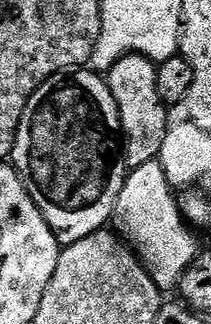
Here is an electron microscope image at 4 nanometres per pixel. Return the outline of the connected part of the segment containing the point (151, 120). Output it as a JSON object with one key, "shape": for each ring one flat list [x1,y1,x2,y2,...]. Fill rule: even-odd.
{"shape":[[137,53,126,55,114,63,114,67,108,70,106,80,110,91,114,95,114,103,118,107,120,116,120,131,124,142,124,162,129,170,142,167,142,163,150,163,159,158,162,151,162,142,166,140,166,127,168,126,169,106,164,105,158,99,158,75,156,74,157,62,149,57,143,57]]}

